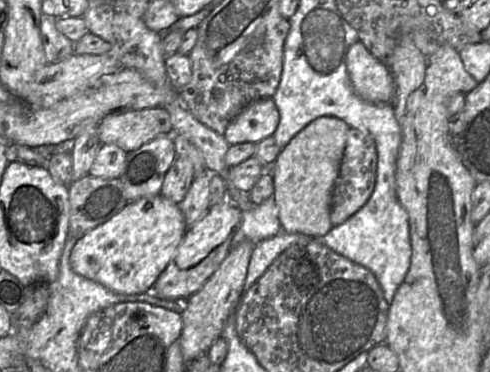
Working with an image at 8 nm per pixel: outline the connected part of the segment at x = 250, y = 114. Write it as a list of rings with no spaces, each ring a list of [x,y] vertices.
[[[272,97],[255,100],[230,122],[224,137],[229,145],[258,143],[272,136],[279,124],[279,111]]]

